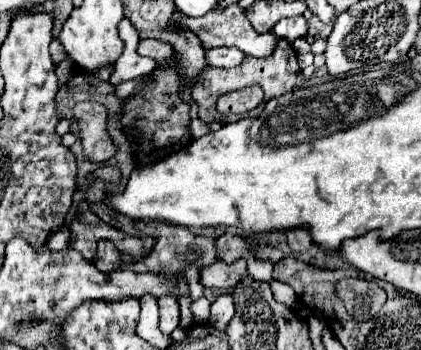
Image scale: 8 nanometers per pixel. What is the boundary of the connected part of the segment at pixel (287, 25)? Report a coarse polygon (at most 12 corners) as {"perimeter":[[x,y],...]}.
{"perimeter":[[303,16],[283,18],[273,32],[289,42],[305,36],[307,20]]}

